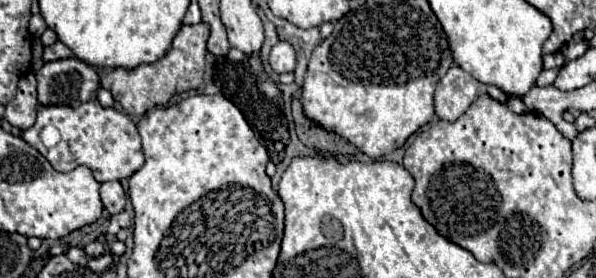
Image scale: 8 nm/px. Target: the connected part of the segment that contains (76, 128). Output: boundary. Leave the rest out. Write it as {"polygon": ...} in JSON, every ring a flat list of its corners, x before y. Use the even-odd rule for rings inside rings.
{"polygon":[[96,99,86,101,78,107,40,105,36,123,30,129,22,131,22,139,30,143,34,149,38,149,56,171,64,173,64,171,72,171,78,165,86,165,98,183,126,179,144,165,140,135,136,131,134,121,126,113,114,107,102,107],[44,125,54,125,62,133,60,143,50,149,44,147,38,137]]}

